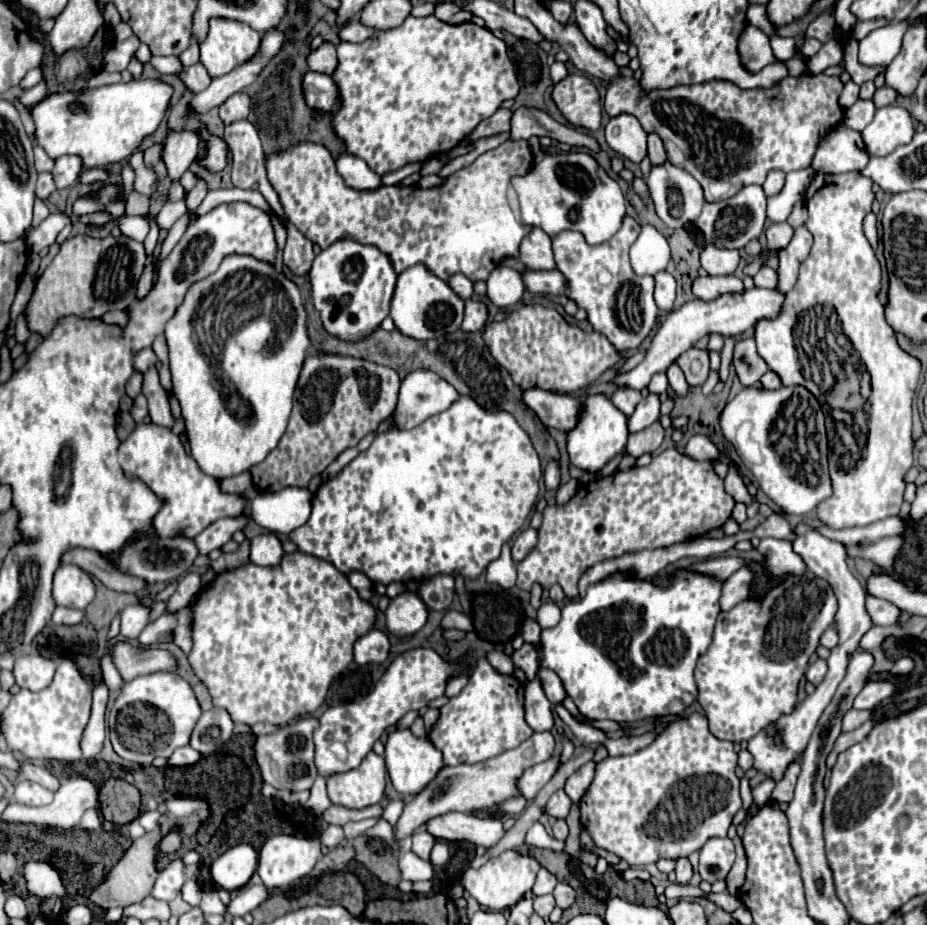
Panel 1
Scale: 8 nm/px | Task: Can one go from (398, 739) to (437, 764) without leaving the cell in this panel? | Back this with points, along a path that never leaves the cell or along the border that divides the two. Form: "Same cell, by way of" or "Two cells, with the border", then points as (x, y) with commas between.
Same cell, by way of (418, 750)

